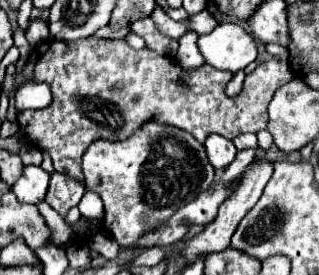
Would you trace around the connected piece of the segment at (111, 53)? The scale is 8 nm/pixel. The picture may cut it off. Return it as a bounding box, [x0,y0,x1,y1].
[18,39,296,183]

